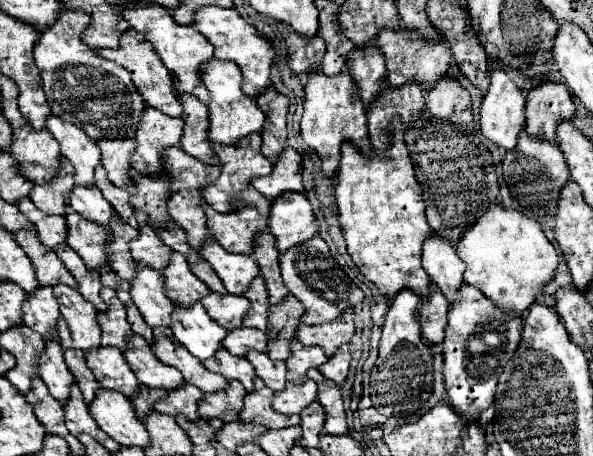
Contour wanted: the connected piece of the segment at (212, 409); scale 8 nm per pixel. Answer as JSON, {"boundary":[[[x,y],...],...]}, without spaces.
{"boundary":[[[231,380],[227,384],[227,390],[203,394],[203,402],[199,402],[199,416],[205,420],[219,418],[223,422],[237,422],[245,394],[247,392],[243,390],[243,386]]]}

